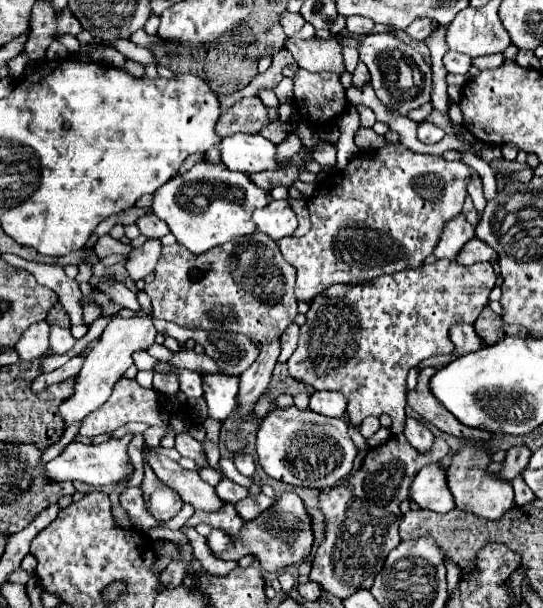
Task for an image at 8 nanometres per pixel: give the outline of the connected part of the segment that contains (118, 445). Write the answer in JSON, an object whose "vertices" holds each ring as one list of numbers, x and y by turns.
{"vertices":[[126,434,124,438,112,438,104,444,80,444,80,442,72,442,64,448,64,452,50,460,46,464,46,476,60,482,60,480,78,480,78,482,86,482,92,486,102,486,102,484,118,484,126,478,130,478,134,474,134,464,128,456,128,444,130,444,130,436]]}

